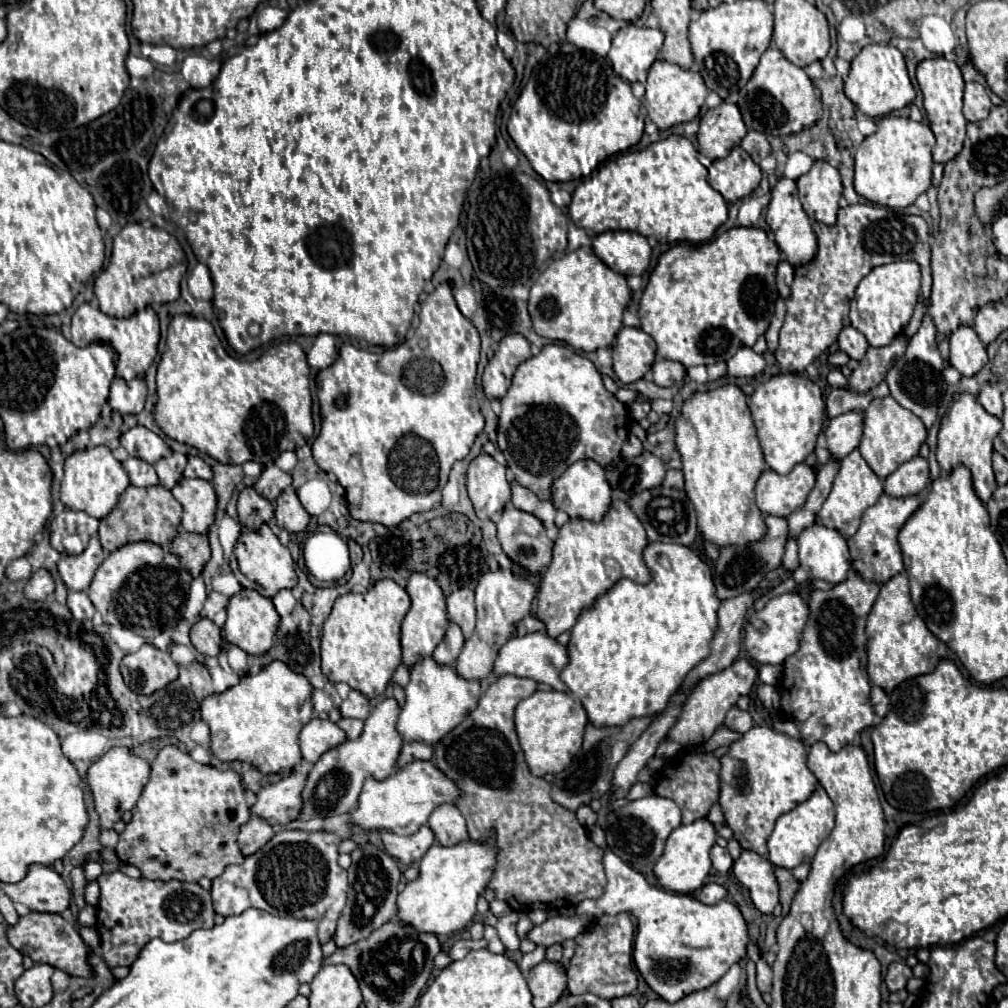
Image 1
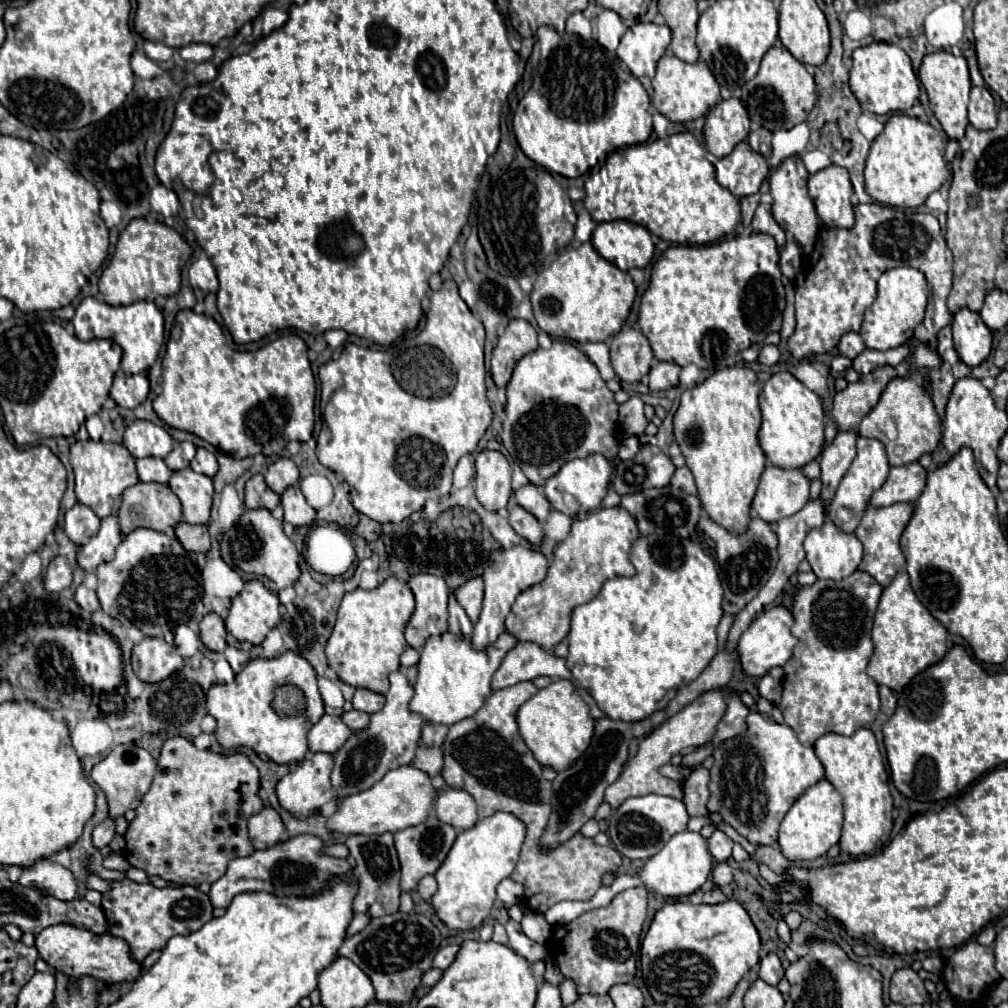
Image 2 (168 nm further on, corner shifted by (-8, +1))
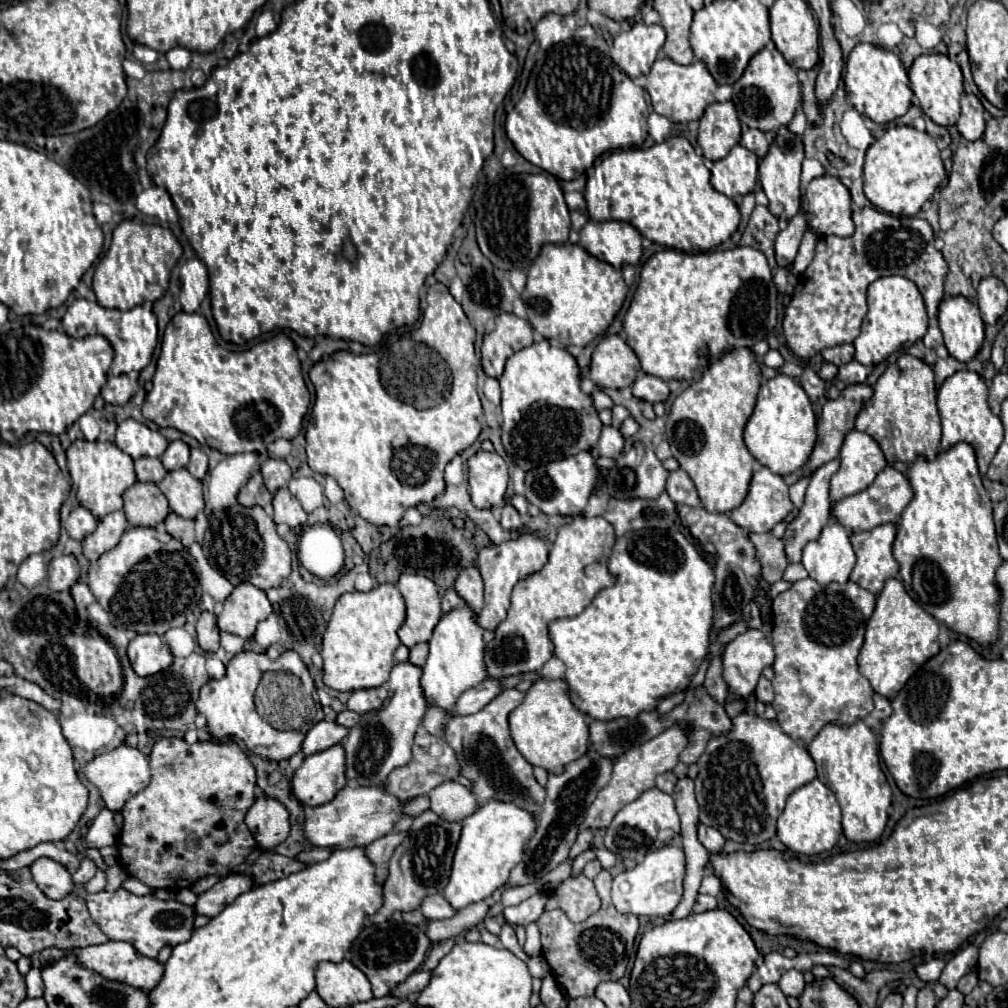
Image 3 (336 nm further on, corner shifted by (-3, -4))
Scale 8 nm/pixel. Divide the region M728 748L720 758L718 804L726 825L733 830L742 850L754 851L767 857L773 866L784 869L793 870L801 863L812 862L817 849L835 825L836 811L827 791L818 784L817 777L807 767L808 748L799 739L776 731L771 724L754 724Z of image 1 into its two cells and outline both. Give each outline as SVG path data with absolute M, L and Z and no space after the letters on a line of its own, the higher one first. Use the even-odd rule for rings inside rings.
M754 724L747 733L741 734L739 739L728 745L728 748L720 758L718 804L721 806L726 825L733 830L734 838L741 844L742 850L754 851L767 857L768 840L776 819L795 809L799 803L807 801L817 787L817 777L807 767L808 748L805 748L799 739L776 731L771 724Z
M817 784L811 797L803 803L799 803L795 809L776 819L773 831L768 840L767 860L773 866L783 867L784 869L795 869L801 863L812 862L817 849L821 843L830 835L835 825L835 806L827 791L821 784Z

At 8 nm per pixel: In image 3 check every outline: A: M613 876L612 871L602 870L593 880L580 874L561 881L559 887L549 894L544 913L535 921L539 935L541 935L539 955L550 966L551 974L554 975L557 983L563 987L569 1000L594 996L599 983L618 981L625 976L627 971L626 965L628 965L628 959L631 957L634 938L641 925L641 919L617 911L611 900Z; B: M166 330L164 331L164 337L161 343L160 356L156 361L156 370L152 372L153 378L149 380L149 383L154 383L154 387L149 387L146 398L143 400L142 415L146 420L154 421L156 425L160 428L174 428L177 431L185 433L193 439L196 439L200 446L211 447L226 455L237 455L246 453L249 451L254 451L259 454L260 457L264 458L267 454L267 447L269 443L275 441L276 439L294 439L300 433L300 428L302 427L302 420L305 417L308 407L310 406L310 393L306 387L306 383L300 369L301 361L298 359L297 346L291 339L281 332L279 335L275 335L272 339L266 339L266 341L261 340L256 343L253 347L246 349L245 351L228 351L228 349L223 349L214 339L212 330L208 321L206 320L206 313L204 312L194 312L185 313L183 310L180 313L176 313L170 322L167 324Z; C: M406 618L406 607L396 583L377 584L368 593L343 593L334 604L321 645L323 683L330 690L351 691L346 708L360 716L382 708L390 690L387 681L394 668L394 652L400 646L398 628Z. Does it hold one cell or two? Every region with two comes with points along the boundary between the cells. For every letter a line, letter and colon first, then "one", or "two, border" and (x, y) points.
A: two, border (593, 880), (600, 906), (584, 920), (574, 922), (560, 908), (545, 910)
B: one
C: two, border (386, 684), (359, 688), (352, 692)

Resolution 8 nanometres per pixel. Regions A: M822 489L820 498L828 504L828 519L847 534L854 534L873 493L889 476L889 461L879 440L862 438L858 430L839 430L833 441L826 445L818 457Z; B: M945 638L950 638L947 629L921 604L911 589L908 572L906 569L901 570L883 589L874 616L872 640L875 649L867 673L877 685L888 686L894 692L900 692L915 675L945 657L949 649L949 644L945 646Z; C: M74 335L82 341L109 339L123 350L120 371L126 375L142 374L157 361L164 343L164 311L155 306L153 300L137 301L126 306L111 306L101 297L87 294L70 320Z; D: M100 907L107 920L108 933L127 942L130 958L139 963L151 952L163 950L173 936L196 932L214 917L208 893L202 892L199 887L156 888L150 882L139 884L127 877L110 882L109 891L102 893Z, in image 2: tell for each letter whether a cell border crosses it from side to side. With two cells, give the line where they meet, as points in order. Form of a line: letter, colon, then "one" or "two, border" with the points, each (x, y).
A: two, border (859, 435), (855, 442), (855, 455), (846, 472), (840, 478), (829, 505)
B: one
C: one
D: one

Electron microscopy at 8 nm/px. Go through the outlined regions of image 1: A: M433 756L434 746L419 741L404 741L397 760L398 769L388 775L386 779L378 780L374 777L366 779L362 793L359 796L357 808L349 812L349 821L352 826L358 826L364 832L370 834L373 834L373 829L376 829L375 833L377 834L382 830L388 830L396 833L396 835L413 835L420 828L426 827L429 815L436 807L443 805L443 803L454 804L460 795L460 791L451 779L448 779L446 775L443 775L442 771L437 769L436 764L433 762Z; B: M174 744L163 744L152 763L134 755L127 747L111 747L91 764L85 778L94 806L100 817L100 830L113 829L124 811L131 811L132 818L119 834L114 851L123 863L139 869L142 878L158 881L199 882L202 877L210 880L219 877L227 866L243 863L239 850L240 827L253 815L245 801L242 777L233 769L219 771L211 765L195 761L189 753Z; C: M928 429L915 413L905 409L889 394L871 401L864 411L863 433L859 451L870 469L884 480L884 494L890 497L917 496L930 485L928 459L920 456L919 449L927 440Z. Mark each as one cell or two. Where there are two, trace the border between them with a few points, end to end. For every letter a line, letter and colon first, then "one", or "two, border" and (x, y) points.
A: two, border (432, 761), (417, 759), (398, 768)
B: two, border (150, 763), (148, 780), (142, 787), (136, 802), (129, 809)
C: two, border (919, 455), (917, 454), (902, 462), (883, 479)

